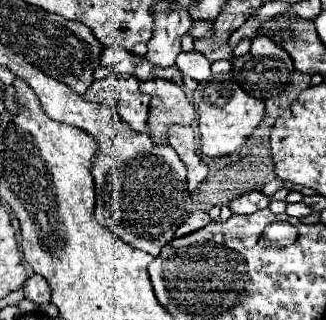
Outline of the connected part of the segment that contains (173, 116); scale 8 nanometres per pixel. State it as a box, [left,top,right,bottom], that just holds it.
[141,80,197,144]

